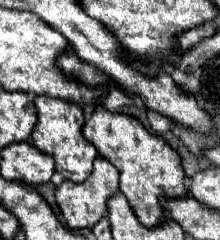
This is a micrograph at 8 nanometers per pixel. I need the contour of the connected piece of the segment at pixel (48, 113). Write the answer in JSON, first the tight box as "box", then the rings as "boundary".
{"box":[32,96,98,182],"boundary":[[[36,96],[34,104],[38,110],[38,122],[36,122],[36,128],[32,132],[34,146],[40,148],[42,152],[54,156],[56,172],[60,172],[66,180],[84,182],[92,172],[92,162],[96,160],[98,152],[82,136],[82,126],[84,126],[82,106],[72,104],[72,102],[64,102],[64,100],[56,100],[50,96]]]}

